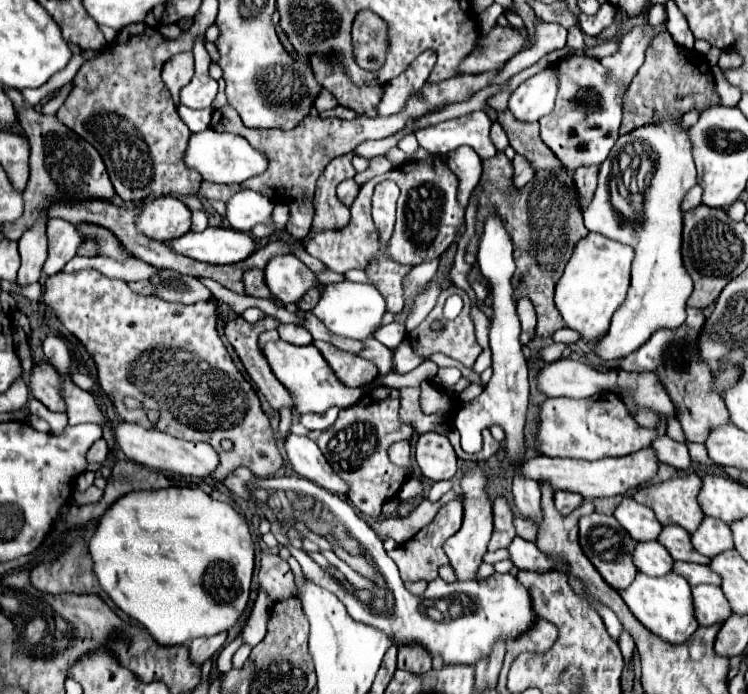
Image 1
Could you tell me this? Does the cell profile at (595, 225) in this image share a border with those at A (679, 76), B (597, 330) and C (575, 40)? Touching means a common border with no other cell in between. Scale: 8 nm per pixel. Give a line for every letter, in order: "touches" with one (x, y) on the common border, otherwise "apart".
A: touches (639, 127)
B: touches (630, 275)
C: apart

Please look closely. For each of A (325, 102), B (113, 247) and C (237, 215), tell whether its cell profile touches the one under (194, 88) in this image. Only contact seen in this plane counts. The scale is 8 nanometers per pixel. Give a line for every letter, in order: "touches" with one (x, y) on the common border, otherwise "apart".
A: apart
B: apart
C: apart

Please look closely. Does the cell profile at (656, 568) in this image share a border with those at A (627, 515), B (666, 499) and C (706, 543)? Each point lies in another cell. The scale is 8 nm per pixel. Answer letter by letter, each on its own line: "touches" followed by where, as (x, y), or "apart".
A: touches (647, 540)
B: apart
C: apart

